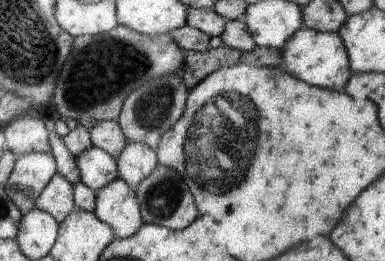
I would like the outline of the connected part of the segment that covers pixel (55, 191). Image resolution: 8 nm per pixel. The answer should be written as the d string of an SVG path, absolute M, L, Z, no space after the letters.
M57 173L40 193L35 207L52 214L59 222L66 220L76 208L74 185L62 174Z

